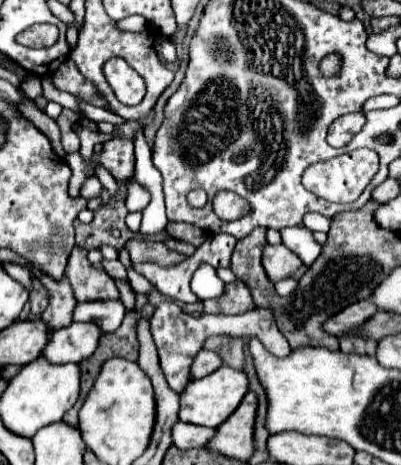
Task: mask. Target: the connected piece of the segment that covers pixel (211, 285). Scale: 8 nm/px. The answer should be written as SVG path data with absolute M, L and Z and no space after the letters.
M201 263L191 279L191 289L199 299L213 299L221 293L221 281L215 275L215 267Z

